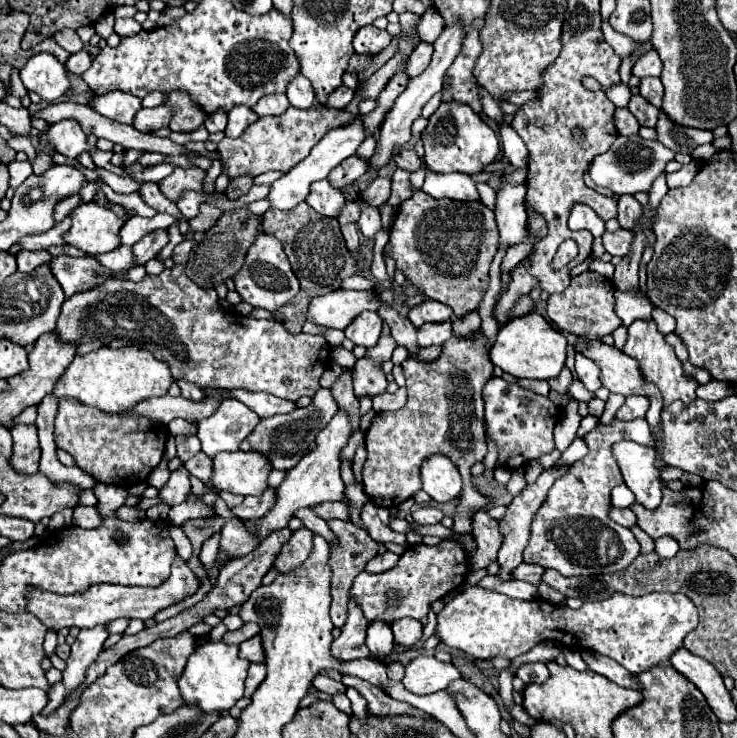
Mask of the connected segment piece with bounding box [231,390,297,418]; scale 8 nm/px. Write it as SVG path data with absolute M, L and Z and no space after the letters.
M231 390L231 398L241 400L243 404L247 404L255 414L259 414L261 418L267 416L275 416L275 414L289 414L293 410L297 410L297 404L291 400L281 400L277 396L265 394L265 392L245 392L245 390Z

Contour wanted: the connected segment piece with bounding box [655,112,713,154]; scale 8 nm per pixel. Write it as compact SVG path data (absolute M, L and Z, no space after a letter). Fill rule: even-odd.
M663 112L659 116L659 122L657 122L655 130L657 130L659 142L663 142L663 146L667 146L675 152L683 152L683 154L691 154L693 146L713 142L713 132L671 124L671 120Z

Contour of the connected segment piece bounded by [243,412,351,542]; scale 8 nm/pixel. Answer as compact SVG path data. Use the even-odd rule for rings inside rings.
M337 412L333 416L333 420L317 434L317 448L313 452L309 452L307 456L301 458L301 464L297 464L297 468L291 468L283 480L283 484L277 488L277 496L275 496L275 504L273 508L263 516L263 518L255 518L255 520L243 520L243 526L253 532L257 536L257 540L265 540L271 532L281 530L287 526L287 522L295 516L295 512L299 508L309 508L321 502L335 502L343 498L343 480L339 476L339 452L341 448L347 444L351 436L351 428L349 428L349 420L343 412Z

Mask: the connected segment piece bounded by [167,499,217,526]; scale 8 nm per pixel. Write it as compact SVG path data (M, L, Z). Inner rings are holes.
M187 499L185 502L170 508L167 522L170 525L180 526L188 519L215 516L216 514L215 508L209 508L205 503L199 502L199 500Z

